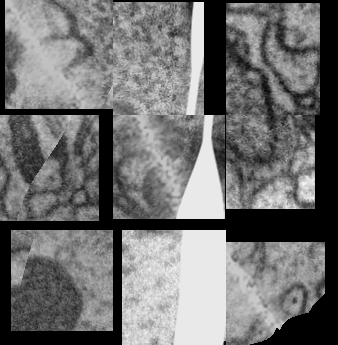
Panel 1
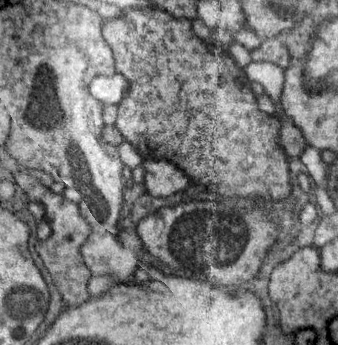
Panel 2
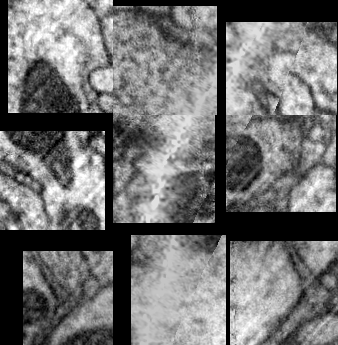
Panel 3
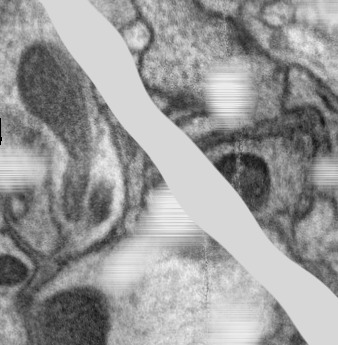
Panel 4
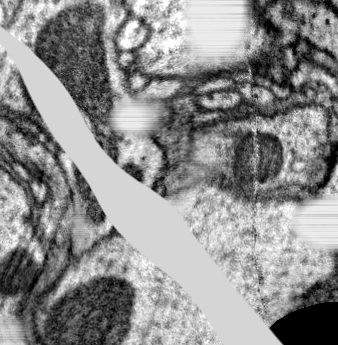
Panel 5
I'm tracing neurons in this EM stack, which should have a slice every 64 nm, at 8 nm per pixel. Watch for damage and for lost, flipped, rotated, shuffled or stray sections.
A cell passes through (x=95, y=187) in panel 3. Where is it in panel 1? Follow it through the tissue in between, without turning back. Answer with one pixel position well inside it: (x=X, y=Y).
(x=19, y=102)

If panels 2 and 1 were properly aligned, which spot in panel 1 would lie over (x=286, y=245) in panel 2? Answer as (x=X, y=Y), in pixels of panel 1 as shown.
(x=258, y=169)

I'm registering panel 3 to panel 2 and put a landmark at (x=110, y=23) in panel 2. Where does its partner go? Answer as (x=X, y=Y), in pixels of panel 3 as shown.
(x=101, y=15)

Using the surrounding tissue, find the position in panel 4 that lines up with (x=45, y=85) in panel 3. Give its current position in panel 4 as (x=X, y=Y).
(x=43, y=72)

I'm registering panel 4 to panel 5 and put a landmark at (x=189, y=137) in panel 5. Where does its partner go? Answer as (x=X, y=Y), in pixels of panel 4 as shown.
(x=143, y=183)

